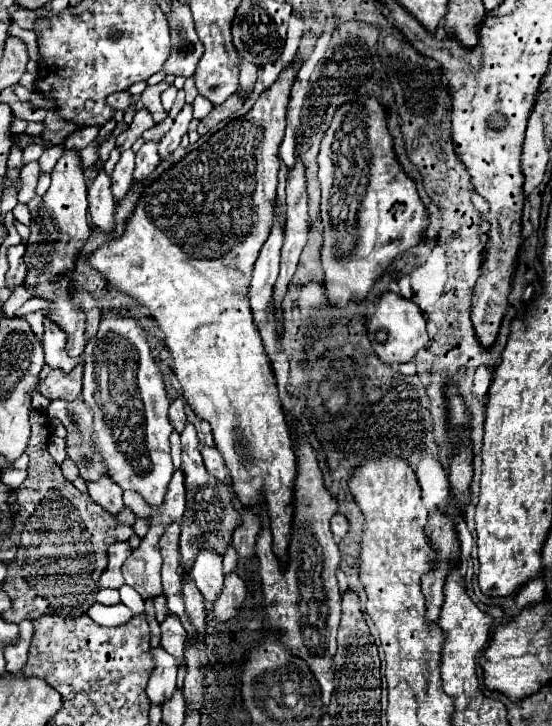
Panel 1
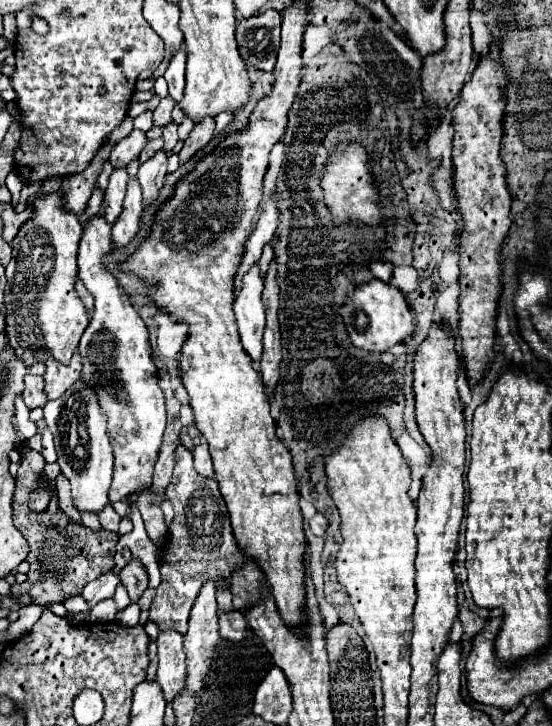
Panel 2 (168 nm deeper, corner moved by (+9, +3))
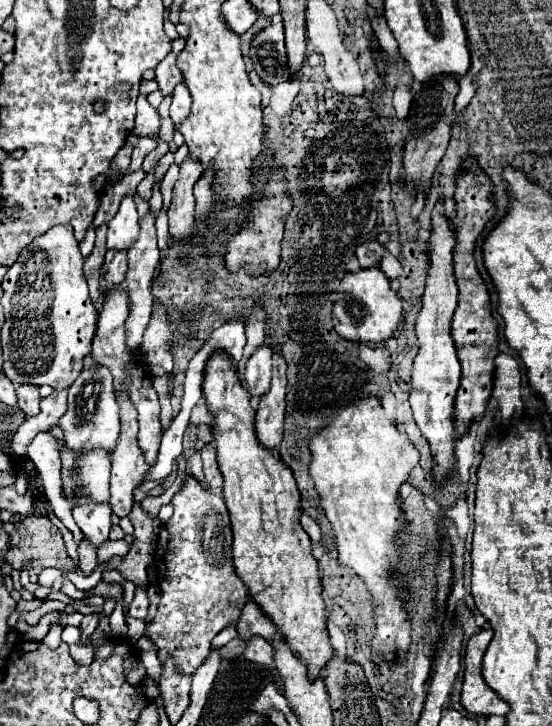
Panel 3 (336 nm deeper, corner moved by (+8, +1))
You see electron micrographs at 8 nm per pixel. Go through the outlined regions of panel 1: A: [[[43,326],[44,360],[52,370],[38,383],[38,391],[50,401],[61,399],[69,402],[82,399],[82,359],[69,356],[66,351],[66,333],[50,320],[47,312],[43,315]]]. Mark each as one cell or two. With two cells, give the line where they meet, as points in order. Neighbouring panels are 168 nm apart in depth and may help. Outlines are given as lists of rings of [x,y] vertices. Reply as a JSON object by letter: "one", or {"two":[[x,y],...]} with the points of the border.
{"A":{"two":[[81,363],[77,363],[66,373],[58,367],[52,369]]}}

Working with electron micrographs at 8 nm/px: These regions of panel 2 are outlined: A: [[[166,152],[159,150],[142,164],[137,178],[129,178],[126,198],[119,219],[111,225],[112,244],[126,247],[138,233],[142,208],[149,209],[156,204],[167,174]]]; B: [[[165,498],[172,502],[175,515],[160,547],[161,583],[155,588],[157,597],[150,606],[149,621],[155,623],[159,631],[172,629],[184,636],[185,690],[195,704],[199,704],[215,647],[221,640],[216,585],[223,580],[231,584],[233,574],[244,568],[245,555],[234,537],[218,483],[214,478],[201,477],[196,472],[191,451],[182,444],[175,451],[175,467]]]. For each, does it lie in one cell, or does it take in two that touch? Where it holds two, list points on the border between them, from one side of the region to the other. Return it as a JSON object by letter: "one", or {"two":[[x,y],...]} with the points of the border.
{"A":{"two":[[137,178],[137,183],[141,189],[143,206]]},"B":{"two":[[215,585],[210,580],[207,580],[201,586],[190,609],[186,632],[183,635]]}}

